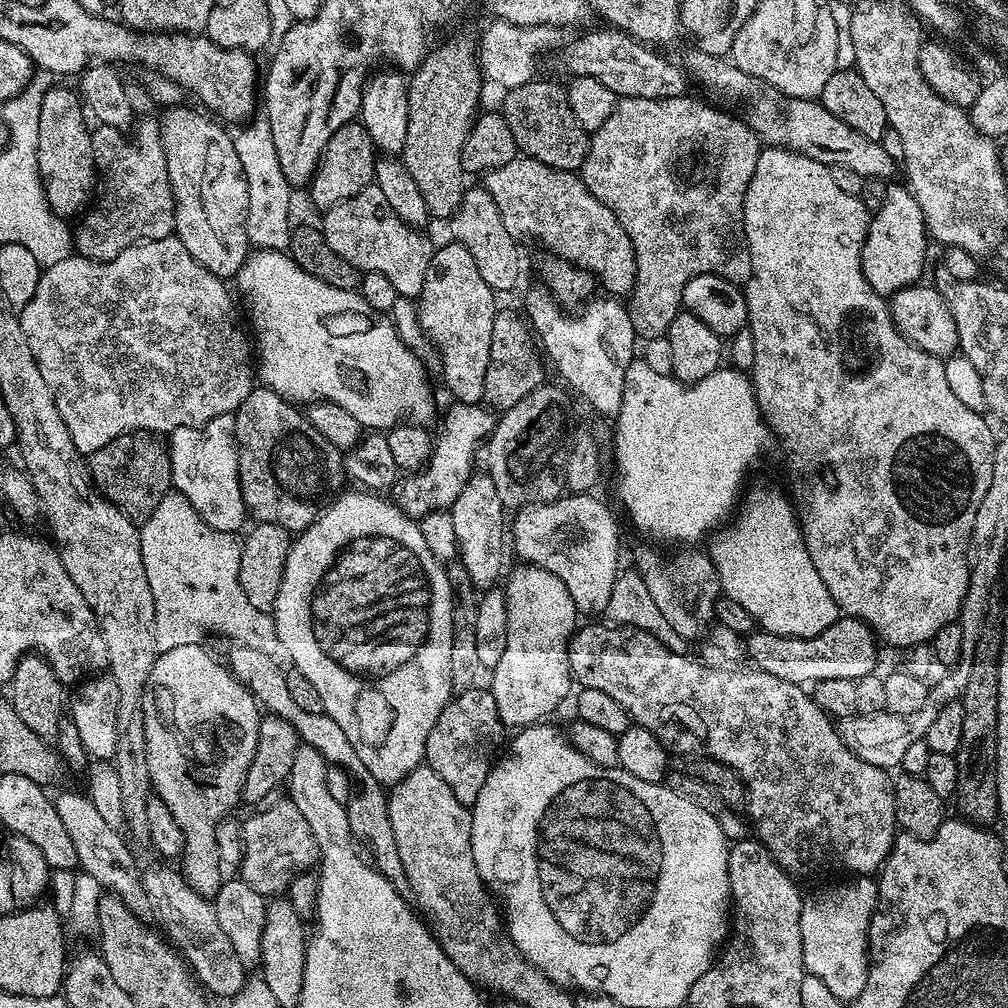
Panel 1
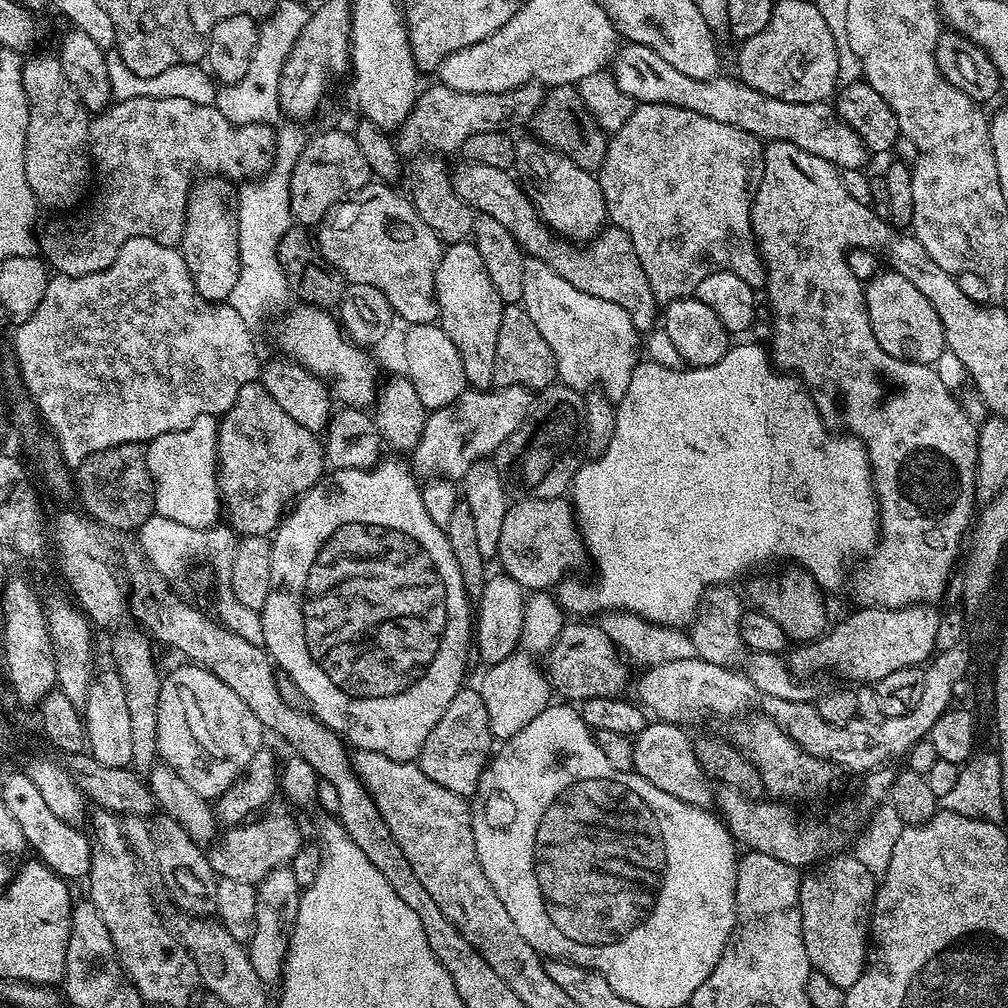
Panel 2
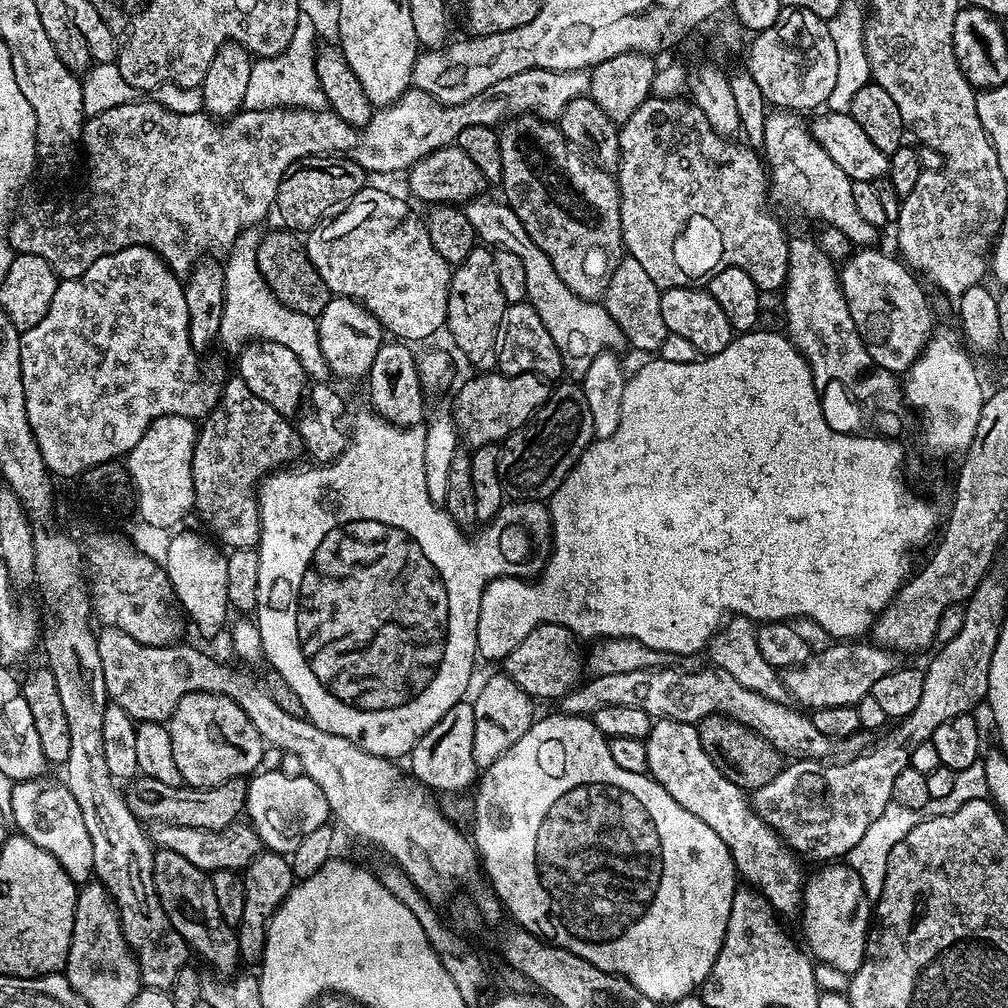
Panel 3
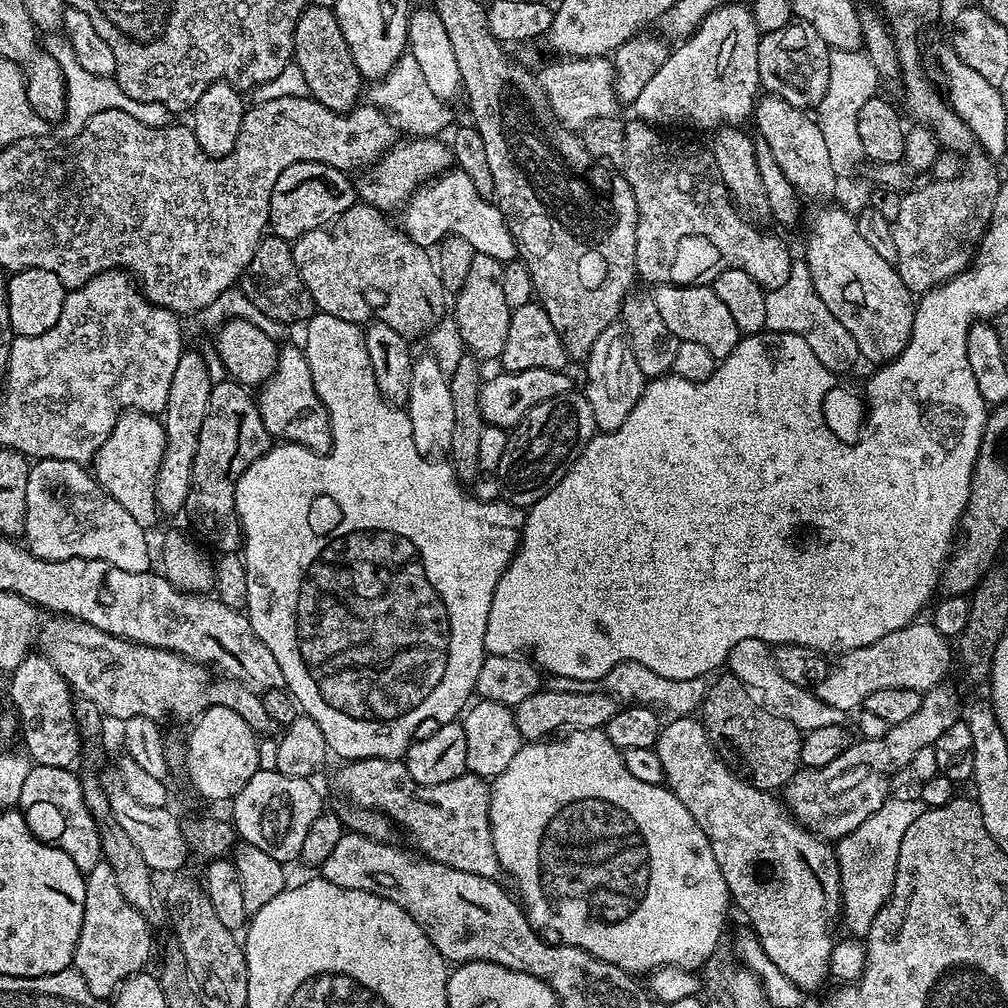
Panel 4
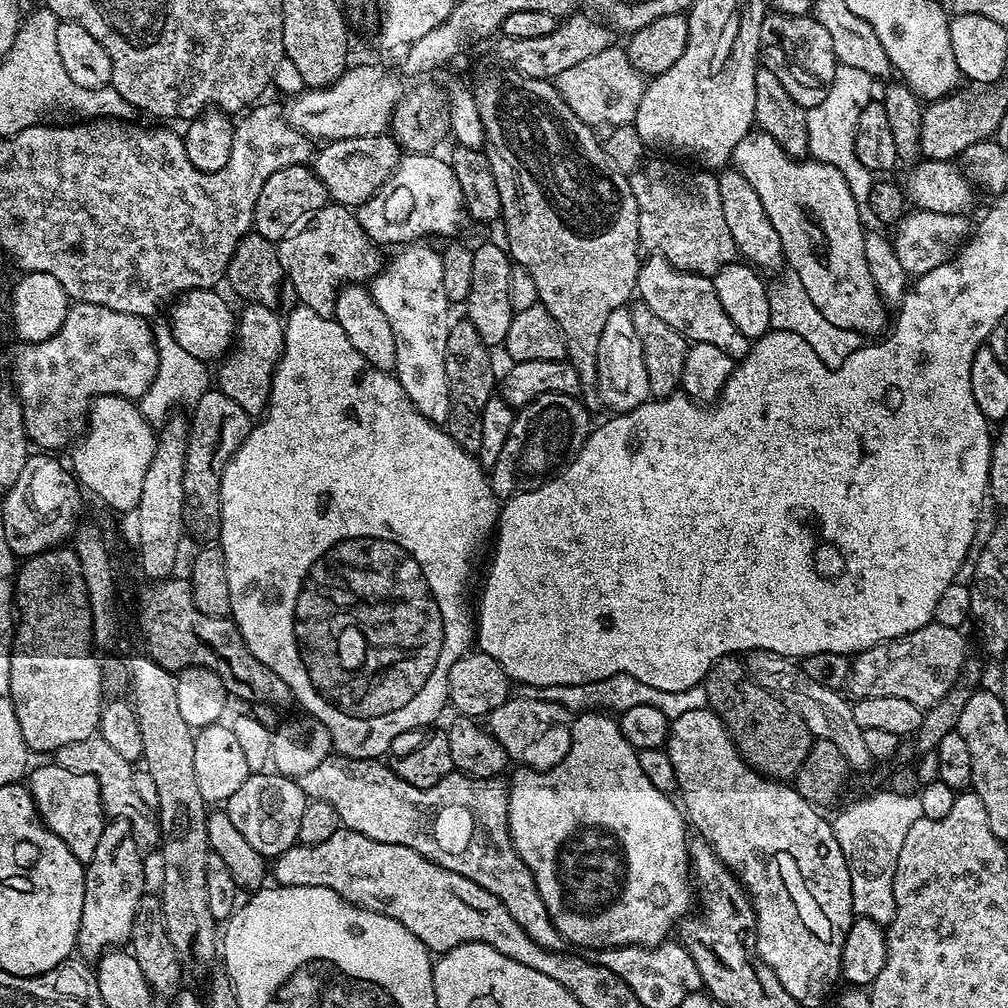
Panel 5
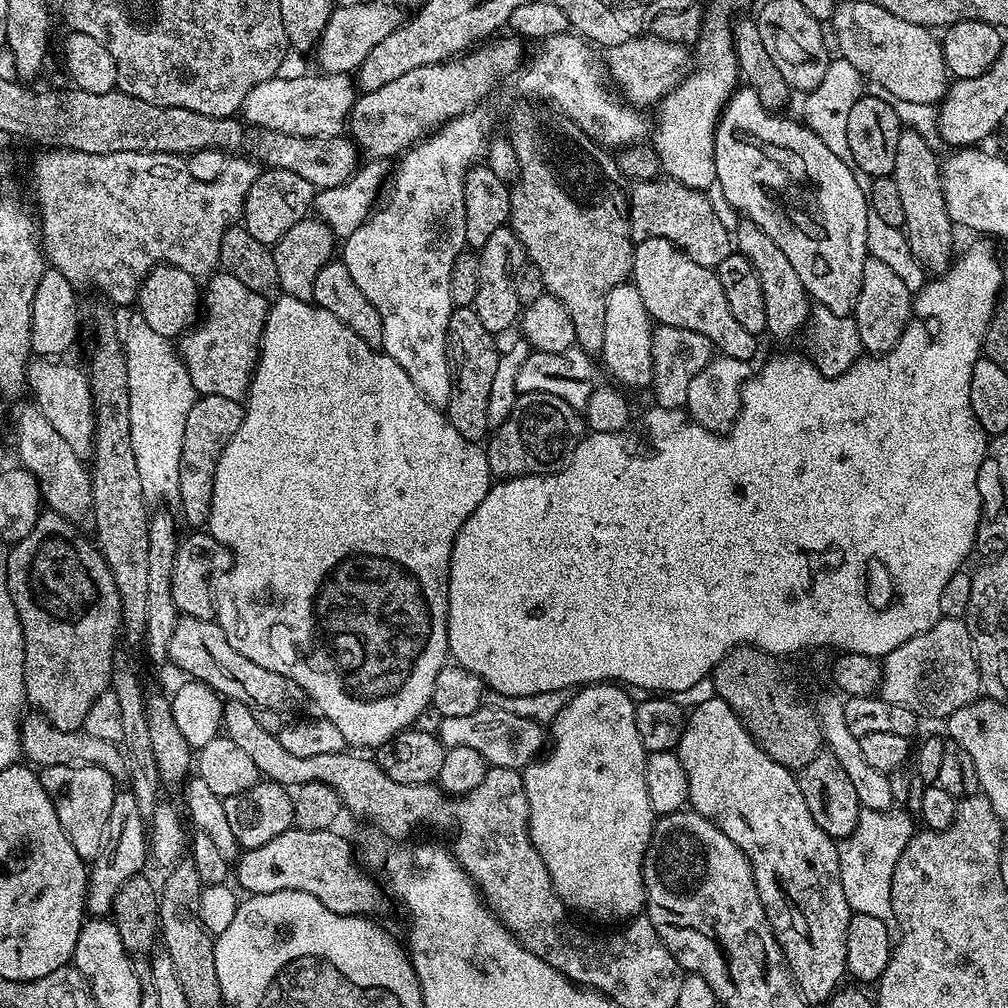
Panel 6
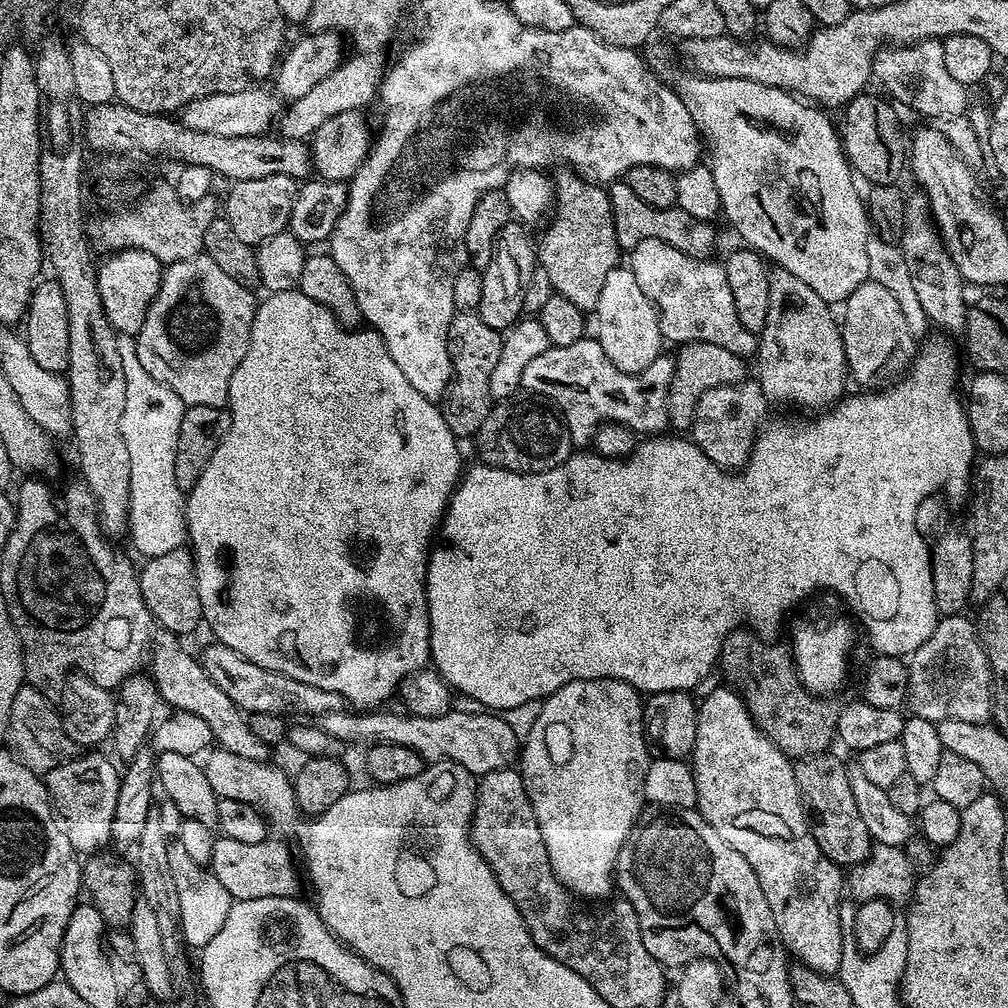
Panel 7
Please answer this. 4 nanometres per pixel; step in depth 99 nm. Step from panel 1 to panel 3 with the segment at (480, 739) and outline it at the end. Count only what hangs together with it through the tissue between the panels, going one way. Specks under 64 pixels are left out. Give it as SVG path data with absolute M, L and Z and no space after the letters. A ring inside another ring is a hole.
M461 702L446 710L444 717L412 747L411 775L431 791L432 788L436 792L460 792L468 787L471 789L478 780L478 769L474 762L475 725L471 703Z

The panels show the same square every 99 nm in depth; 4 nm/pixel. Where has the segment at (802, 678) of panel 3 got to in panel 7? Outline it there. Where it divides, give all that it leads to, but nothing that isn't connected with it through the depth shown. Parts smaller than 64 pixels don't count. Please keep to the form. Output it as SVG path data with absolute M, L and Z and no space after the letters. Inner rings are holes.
M967 615L940 616L936 622L934 634L918 646L918 650L912 653L907 661L908 665L908 698L907 707L911 715L921 716L933 722L958 718L958 722L974 722L975 724L987 724L993 718L993 683L990 662L987 660L986 650L980 643L977 625L967 620Z

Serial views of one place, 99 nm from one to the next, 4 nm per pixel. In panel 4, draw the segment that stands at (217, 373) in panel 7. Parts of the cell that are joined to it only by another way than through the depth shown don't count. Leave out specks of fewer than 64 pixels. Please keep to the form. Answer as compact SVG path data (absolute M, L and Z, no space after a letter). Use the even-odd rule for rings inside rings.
M288 344L279 349L276 358L276 369L272 377L266 383L259 385L258 395L255 397L256 408L260 412L262 422L266 430L277 441L290 444L300 444L303 448L309 448L312 452L325 453L332 446L332 427L326 406L318 398L314 390L312 375L308 369L308 359L304 356L303 347Z

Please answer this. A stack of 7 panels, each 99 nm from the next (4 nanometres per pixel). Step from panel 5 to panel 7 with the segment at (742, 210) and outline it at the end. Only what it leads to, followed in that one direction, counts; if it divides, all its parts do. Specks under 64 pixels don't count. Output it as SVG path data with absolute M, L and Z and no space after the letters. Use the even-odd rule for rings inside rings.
M776 266L769 271L768 277L770 278L770 310L766 314L766 326L758 334L760 389L763 390L764 397L773 405L793 404L796 408L827 410L845 395L844 383L849 383L850 380L837 317L836 320L832 317L833 309L828 301L818 298L818 294L814 294L814 290L806 286L806 282L794 278L790 270Z

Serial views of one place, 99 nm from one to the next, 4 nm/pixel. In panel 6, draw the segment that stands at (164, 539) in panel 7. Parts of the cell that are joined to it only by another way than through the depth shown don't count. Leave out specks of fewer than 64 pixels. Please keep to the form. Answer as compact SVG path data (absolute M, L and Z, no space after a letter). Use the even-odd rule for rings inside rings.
M134 314L128 325L122 328L124 357L128 361L130 442L133 443L134 459L138 464L142 482L142 494L148 502L164 500L175 493L178 486L178 462L182 454L182 434L186 434L186 414L198 399L194 382L182 363L177 349L170 345L169 337L150 330L140 314Z

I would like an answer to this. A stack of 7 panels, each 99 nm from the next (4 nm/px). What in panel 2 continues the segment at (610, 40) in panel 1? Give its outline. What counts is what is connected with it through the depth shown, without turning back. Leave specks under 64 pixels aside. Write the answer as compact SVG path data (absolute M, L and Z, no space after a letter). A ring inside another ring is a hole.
M625 43L612 57L610 71L618 82L618 88L633 102L682 106L686 110L694 110L694 114L714 118L714 122L738 126L754 134L761 142L790 142L810 154L818 154L818 158L826 158L841 170L863 169L864 163L870 159L868 147L862 138L858 138L858 134L846 126L846 122L842 122L831 103L823 100L805 104L782 102L782 98L770 98L770 94L754 90L735 75L717 74L709 80L695 80L682 74L682 70L674 70L674 66L670 66L662 54L641 44Z

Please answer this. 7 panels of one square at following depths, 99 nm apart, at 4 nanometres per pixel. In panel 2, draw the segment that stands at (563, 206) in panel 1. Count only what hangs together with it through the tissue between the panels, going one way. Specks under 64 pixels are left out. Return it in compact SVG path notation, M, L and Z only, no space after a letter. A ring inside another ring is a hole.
M460 162L457 168L451 169L451 173L454 194L458 194L458 198L462 198L462 202L469 204L477 213L498 218L498 222L510 230L531 259L546 262L554 274L566 278L570 286L578 286L582 294L594 294L594 298L606 298L606 302L622 306L622 310L630 314L637 332L647 334L657 327L658 305L654 290L650 290L650 278L646 278L646 270L642 270L642 262L638 262L634 242L630 242L621 228L605 227L595 240L587 241L579 252L573 241L555 235L541 220L519 179L508 168Z

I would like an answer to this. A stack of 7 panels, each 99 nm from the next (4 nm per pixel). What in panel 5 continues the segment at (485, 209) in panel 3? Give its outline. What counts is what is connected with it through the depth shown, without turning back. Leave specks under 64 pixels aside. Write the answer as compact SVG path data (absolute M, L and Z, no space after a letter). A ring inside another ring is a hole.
M404 154L400 157L400 163L392 171L389 180L380 187L375 194L365 200L355 209L356 217L360 220L362 230L366 230L368 237L377 245L392 244L399 246L409 242L420 242L425 238L432 238L439 233L444 238L452 238L456 231L466 221L466 209L464 207L464 194L462 186L458 184L458 178L454 174L451 163L437 154Z

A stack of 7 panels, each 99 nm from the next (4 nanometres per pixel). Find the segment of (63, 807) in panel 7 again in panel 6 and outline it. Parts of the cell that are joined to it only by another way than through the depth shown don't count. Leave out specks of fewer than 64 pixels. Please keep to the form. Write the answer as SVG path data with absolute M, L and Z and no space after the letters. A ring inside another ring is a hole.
M63 764L40 768L38 772L42 786L62 822L62 830L70 838L78 858L85 862L95 860L102 846L102 834L106 830L106 818L110 818L110 806L118 791L113 773L93 764Z

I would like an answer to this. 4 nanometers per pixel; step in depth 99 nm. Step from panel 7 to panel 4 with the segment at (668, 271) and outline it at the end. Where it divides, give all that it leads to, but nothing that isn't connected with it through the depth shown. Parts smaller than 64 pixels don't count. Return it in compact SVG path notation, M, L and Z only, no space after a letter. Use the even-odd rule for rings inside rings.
M662 284L652 292L652 297L654 306L658 306L658 314L662 314L662 322L666 322L668 332L673 332L679 341L699 342L701 346L706 346L706 350L710 350L717 361L726 359L740 341L742 334L734 317L709 285Z

